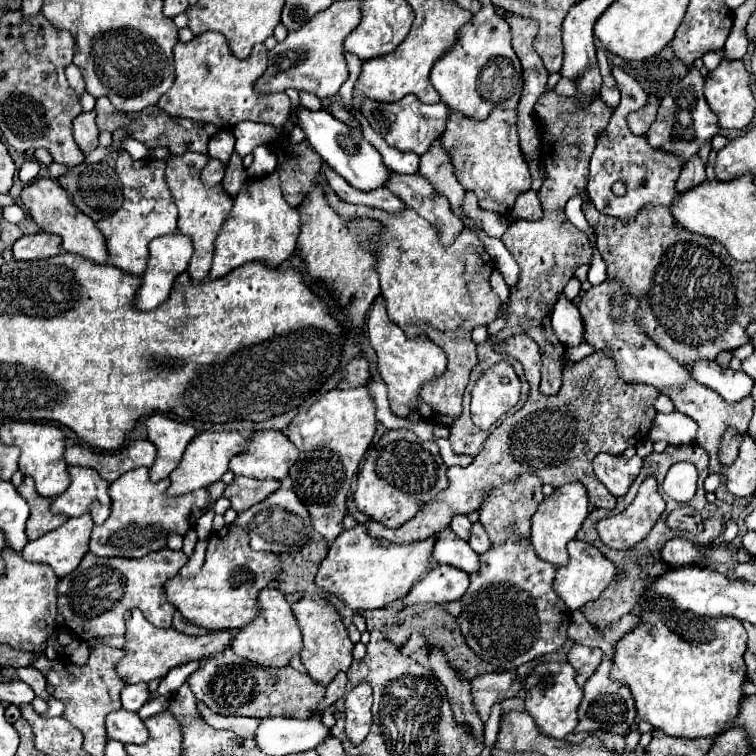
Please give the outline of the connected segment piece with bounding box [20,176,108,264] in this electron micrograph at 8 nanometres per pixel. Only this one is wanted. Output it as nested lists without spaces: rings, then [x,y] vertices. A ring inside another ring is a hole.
[[[36,178],[32,180],[22,192],[20,192],[20,200],[22,206],[26,208],[26,212],[34,218],[34,222],[50,234],[58,234],[62,238],[62,248],[70,254],[78,254],[84,256],[92,262],[106,262],[108,250],[104,244],[104,236],[100,236],[100,230],[96,228],[96,224],[92,220],[88,220],[88,216],[84,216],[70,200],[68,196],[64,196],[64,190],[60,188],[60,184],[56,184],[54,178]]]

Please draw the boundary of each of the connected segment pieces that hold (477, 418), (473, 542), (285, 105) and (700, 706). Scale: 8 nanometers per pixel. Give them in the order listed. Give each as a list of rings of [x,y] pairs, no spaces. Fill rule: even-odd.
[[[498,362],[482,372],[472,392],[472,422],[480,430],[488,430],[520,400],[520,378],[508,362]]]
[[[480,522],[472,524],[472,532],[470,532],[470,538],[468,538],[468,544],[478,554],[486,552],[492,546],[490,540],[488,540],[488,534],[486,534],[486,530],[484,530],[484,526]]]
[[[202,32],[190,42],[178,42],[174,48],[176,80],[158,100],[158,108],[170,116],[212,122],[222,128],[232,128],[244,120],[283,127],[290,116],[290,98],[284,92],[260,96],[252,90],[252,84],[264,74],[266,52],[264,44],[256,44],[248,58],[238,60],[220,32]]]
[[[656,600],[650,610],[642,604],[638,616],[640,624],[616,642],[610,680],[620,680],[628,686],[638,718],[664,730],[668,736],[706,738],[722,732],[738,712],[742,684],[746,682],[746,664],[742,658],[746,650],[746,630],[742,622],[732,618],[696,616],[694,612],[674,608],[670,600]]]

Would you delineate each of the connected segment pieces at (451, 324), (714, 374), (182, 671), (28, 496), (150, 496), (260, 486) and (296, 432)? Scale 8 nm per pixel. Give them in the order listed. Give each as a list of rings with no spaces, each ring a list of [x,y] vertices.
[[[324,188],[324,194],[342,222],[368,218],[382,226],[380,236],[372,240],[368,248],[376,256],[376,272],[380,276],[380,288],[386,300],[388,316],[392,322],[402,326],[408,336],[424,332],[446,352],[448,366],[444,374],[424,382],[420,388],[420,398],[432,408],[436,422],[452,426],[454,418],[462,412],[462,394],[468,384],[468,374],[478,364],[476,344],[472,342],[470,334],[474,326],[494,322],[502,304],[488,284],[488,278],[494,270],[490,254],[486,252],[482,240],[468,228],[452,246],[442,246],[438,232],[434,232],[434,228],[410,208],[390,214],[380,208],[348,204],[330,188]]]
[[[698,360],[692,364],[692,368],[688,368],[688,372],[698,384],[712,388],[728,402],[736,402],[748,396],[754,386],[754,380],[748,374],[742,370],[724,368],[716,360]]]
[[[188,662],[188,664],[180,664],[180,666],[176,666],[176,668],[172,668],[172,670],[166,674],[166,678],[160,682],[157,690],[150,693],[148,700],[156,696],[168,696],[168,698],[170,698],[170,696],[186,682],[186,678],[188,678],[192,672],[196,672],[198,668],[200,668],[200,662]]]
[[[26,476],[22,480],[22,484],[18,486],[18,494],[30,504],[30,518],[26,522],[28,540],[36,540],[36,538],[44,536],[46,532],[56,530],[58,526],[62,526],[68,520],[68,516],[64,516],[64,514],[50,512],[50,500],[36,494],[32,478]]]
[[[136,468],[112,482],[108,488],[112,498],[112,514],[102,526],[94,526],[90,552],[96,556],[142,558],[148,552],[164,548],[170,532],[182,536],[182,532],[192,530],[196,526],[196,520],[210,508],[206,488],[182,496],[164,496],[166,488],[168,480],[152,482],[148,478],[148,468]]]
[[[236,476],[224,490],[224,496],[232,500],[232,508],[236,512],[244,512],[262,500],[266,500],[272,492],[280,488],[280,480],[258,480],[258,478],[244,478]]]
[[[364,386],[358,388],[334,388],[322,394],[306,412],[294,416],[286,428],[288,440],[298,448],[298,460],[290,468],[294,492],[300,502],[308,508],[312,526],[328,542],[332,542],[344,528],[346,496],[350,492],[352,476],[356,474],[358,462],[368,450],[374,436],[376,424],[374,402]]]

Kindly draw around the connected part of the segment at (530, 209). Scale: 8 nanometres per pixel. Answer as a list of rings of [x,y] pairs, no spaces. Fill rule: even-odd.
[[[528,190],[524,194],[518,196],[516,206],[512,210],[512,218],[514,220],[538,220],[542,216],[542,208],[540,208],[540,200],[536,196],[536,192]]]

